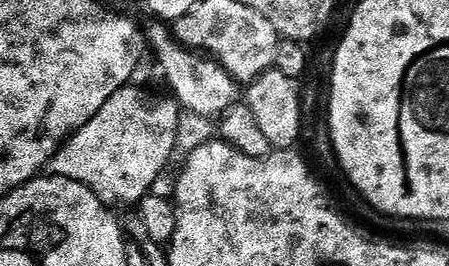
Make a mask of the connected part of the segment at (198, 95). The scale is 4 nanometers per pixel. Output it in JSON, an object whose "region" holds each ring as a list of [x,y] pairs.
{"region":[[[153,22],[146,32],[144,29],[143,36],[149,39],[150,46],[157,51],[157,64],[161,67],[170,90],[173,91],[170,92],[172,99],[176,100],[186,113],[194,112],[197,116],[219,115],[220,117],[228,113],[232,104],[238,103],[238,81],[234,80],[215,60],[178,44],[168,23]]]}

